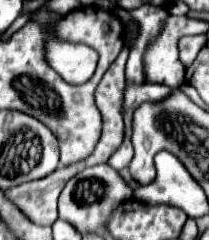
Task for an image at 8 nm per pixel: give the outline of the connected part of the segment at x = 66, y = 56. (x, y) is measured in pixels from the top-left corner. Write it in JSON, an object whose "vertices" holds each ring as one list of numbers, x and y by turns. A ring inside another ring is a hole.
{"vertices":[[54,37,48,41,46,57,54,71,72,85,88,81,94,74,99,58,98,53,88,45,56,41]]}

